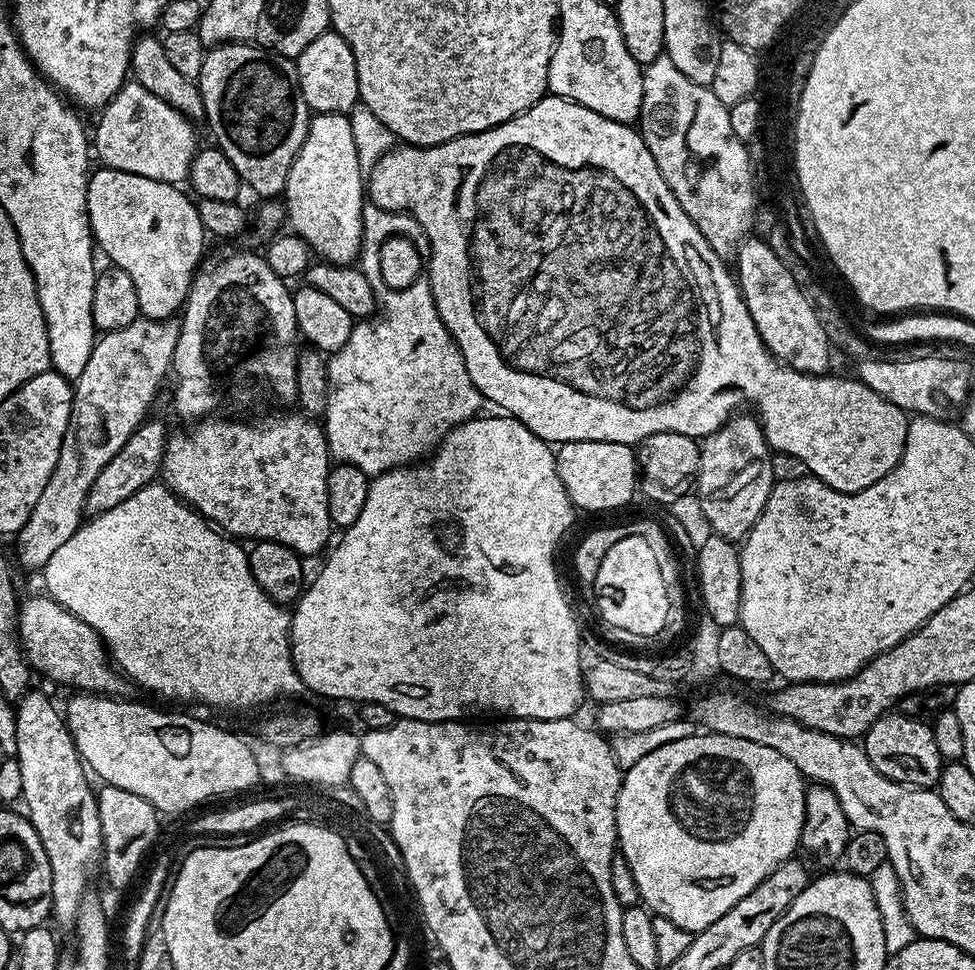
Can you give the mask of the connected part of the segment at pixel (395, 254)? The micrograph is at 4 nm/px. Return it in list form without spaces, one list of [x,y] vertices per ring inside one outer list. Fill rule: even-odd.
[[[365,203],[364,243],[358,260],[382,311],[375,319],[364,318],[353,323],[346,346],[327,357],[328,408],[322,417],[322,427],[328,435],[331,459],[358,466],[369,478],[427,457],[451,428],[473,419],[481,411],[480,392],[470,382],[462,354],[434,306],[427,279],[421,278],[422,264],[416,259],[427,255],[428,239],[413,216],[407,212],[387,212],[377,204]],[[388,260],[408,260],[402,266],[406,278],[398,279],[397,285],[388,284]]]

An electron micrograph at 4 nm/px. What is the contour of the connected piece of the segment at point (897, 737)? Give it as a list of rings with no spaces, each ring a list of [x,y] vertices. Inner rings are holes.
[[[887,712],[867,729],[862,747],[871,765],[892,781],[916,788],[932,788],[939,783],[944,761],[938,754],[932,727],[925,721],[899,712]]]

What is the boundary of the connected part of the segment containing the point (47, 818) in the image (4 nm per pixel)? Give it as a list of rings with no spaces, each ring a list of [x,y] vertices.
[[[30,690],[15,705],[16,710],[16,751],[14,757],[22,772],[22,804],[25,804],[28,821],[38,830],[38,838],[42,838],[42,846],[46,846],[46,858],[50,858],[52,871],[52,916],[60,924],[75,925],[76,916],[80,913],[80,905],[85,903],[88,883],[92,875],[102,868],[104,839],[100,815],[96,805],[96,792],[88,785],[89,773],[80,759],[80,751],[72,733],[68,730],[65,713],[52,705],[52,700],[44,692]]]

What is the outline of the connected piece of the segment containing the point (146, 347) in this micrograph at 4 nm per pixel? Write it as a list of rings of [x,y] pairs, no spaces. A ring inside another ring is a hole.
[[[138,318],[127,324],[125,328],[105,332],[97,339],[94,350],[90,354],[90,362],[86,362],[86,370],[82,370],[82,374],[74,381],[70,422],[62,438],[62,450],[58,454],[54,474],[50,474],[50,482],[46,482],[46,490],[42,490],[38,502],[34,502],[34,510],[30,510],[30,518],[26,518],[26,526],[22,526],[22,530],[14,536],[16,556],[20,559],[22,567],[43,570],[53,557],[53,553],[65,545],[79,530],[86,516],[84,510],[86,494],[90,492],[90,486],[94,486],[94,478],[102,474],[106,462],[110,462],[114,454],[118,454],[118,450],[126,446],[128,439],[136,433],[137,428],[149,415],[148,407],[156,398],[156,391],[164,380],[164,374],[169,373],[172,367],[172,355],[179,337],[179,319]]]

